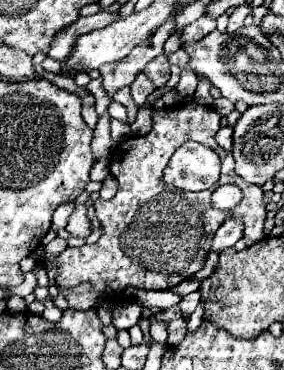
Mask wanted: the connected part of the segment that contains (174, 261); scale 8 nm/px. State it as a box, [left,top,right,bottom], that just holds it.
[52,101,266,295]

